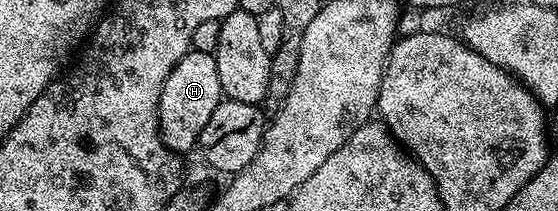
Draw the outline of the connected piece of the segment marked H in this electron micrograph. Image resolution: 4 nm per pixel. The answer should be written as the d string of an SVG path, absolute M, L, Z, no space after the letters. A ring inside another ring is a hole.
M190 51L177 63L162 87L160 100L160 134L167 149L184 155L187 149L195 150L199 135L205 130L210 115L222 100L222 83L218 83L218 63L210 53Z

